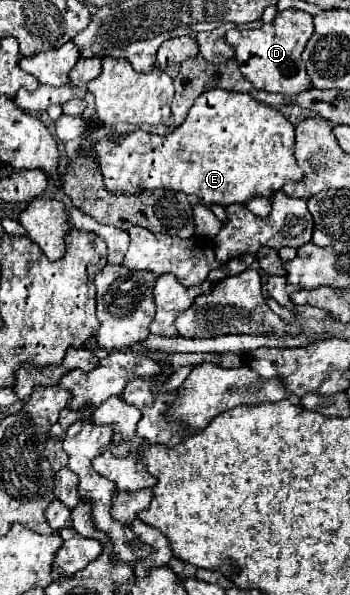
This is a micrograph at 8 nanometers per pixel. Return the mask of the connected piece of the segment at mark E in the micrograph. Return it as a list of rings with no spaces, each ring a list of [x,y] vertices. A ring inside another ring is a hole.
[[[209,89],[197,97],[189,109],[185,121],[169,135],[155,135],[143,129],[133,129],[129,133],[115,135],[113,129],[101,125],[99,121],[87,121],[83,139],[93,143],[93,161],[103,175],[103,187],[111,193],[141,193],[145,189],[173,189],[185,195],[195,195],[205,207],[231,203],[247,203],[253,197],[271,197],[287,181],[301,181],[303,169],[295,159],[293,125],[273,107],[255,101],[247,93],[235,93],[227,89]],[[99,133],[99,139],[91,135]]]

